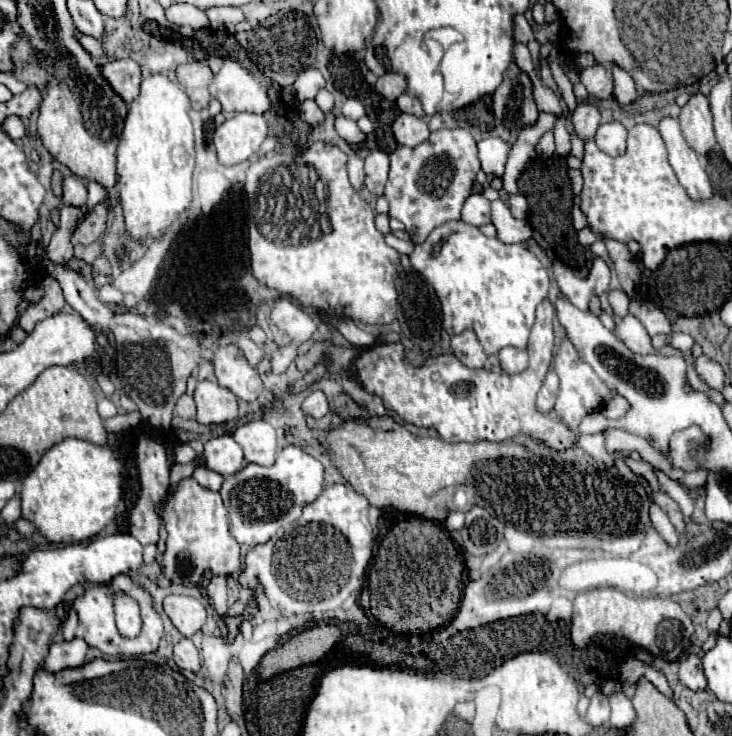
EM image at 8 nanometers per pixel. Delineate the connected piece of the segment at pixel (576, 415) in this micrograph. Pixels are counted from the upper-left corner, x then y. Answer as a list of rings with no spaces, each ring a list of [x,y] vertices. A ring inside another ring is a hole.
[[[568,342],[568,348],[560,348],[558,350],[558,362],[554,366],[558,378],[560,378],[560,394],[556,400],[554,410],[558,412],[558,416],[562,418],[564,424],[568,424],[570,428],[578,428],[578,424],[582,422],[582,418],[586,414],[590,414],[592,410],[598,410],[600,406],[604,406],[610,398],[614,398],[614,392],[606,390],[606,386],[600,382],[600,378],[590,370],[590,366],[586,366],[574,346]]]

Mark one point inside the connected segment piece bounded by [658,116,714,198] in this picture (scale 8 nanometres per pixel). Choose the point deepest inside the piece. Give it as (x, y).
(688, 167)

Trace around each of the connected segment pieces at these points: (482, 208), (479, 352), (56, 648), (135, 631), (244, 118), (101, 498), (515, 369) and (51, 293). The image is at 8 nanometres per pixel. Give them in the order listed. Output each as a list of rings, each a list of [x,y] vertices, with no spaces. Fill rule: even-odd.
[[[472,194],[462,208],[462,220],[472,226],[484,226],[490,222],[490,202],[482,194]]]
[[[464,330],[462,334],[452,336],[452,352],[468,368],[482,368],[486,364],[486,354],[478,342],[474,330]]]
[[[82,638],[74,640],[62,640],[62,642],[52,642],[50,652],[44,660],[44,668],[50,672],[58,672],[64,668],[74,668],[86,662],[86,652],[88,644]]]
[[[116,592],[114,594],[114,614],[116,614],[116,626],[118,632],[126,638],[136,638],[142,628],[142,618],[140,618],[140,608],[138,602],[124,594]]]
[[[238,112],[228,118],[214,132],[214,146],[218,152],[218,160],[224,166],[234,166],[238,162],[248,160],[258,152],[262,142],[266,140],[268,126],[262,114],[254,112]]]
[[[64,438],[54,444],[38,462],[38,466],[24,478],[22,482],[22,518],[32,520],[42,536],[50,542],[82,542],[92,536],[98,536],[118,514],[118,506],[122,502],[122,486],[124,486],[124,464],[110,446],[98,446],[78,438]]]
[[[512,346],[502,348],[498,358],[500,358],[500,366],[506,374],[518,374],[518,372],[526,370],[526,366],[528,366],[528,352],[524,348],[512,348]]]
[[[46,276],[42,286],[44,286],[44,298],[36,304],[28,304],[28,308],[18,316],[18,324],[26,332],[30,332],[36,326],[36,322],[52,316],[54,312],[60,312],[60,308],[66,304],[64,296],[62,296],[62,288],[58,286],[58,282],[54,278]]]

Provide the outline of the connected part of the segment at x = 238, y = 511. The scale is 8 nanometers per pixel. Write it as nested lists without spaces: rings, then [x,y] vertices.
[[[288,446],[278,452],[276,462],[270,468],[248,464],[244,470],[228,476],[220,488],[220,494],[230,510],[234,538],[246,546],[268,542],[278,528],[298,520],[302,508],[320,496],[322,482],[324,466],[298,446]]]

